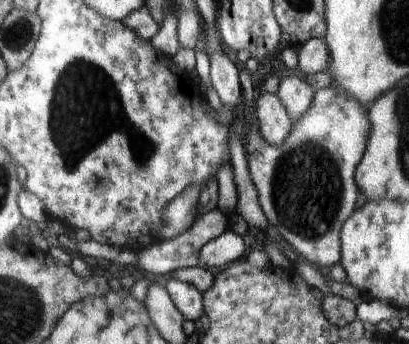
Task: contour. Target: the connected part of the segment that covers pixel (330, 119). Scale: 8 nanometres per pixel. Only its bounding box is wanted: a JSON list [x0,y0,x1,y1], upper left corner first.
[246,84,370,269]

